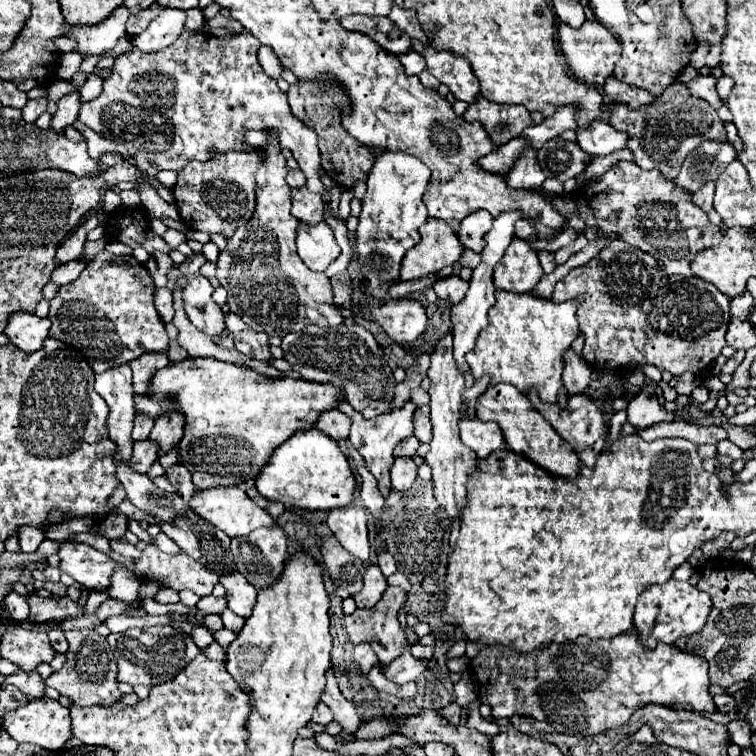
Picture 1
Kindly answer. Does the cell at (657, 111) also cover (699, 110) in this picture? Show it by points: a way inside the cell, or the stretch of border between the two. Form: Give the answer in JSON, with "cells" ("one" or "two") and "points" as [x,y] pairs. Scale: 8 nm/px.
{"cells":"one","points":[[678,118]]}

